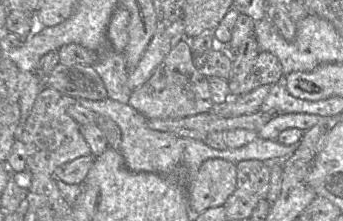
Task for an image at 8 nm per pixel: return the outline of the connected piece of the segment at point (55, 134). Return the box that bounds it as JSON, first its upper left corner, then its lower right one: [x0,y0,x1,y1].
[21,87,91,175]

